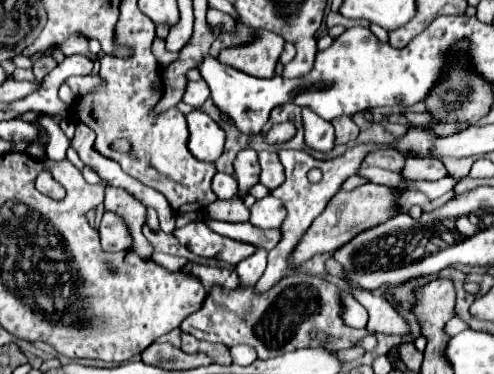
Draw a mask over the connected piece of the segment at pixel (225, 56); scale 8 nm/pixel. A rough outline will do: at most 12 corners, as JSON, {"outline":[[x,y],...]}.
{"outline":[[258,29],[218,61],[252,77],[274,77],[284,39]]}

